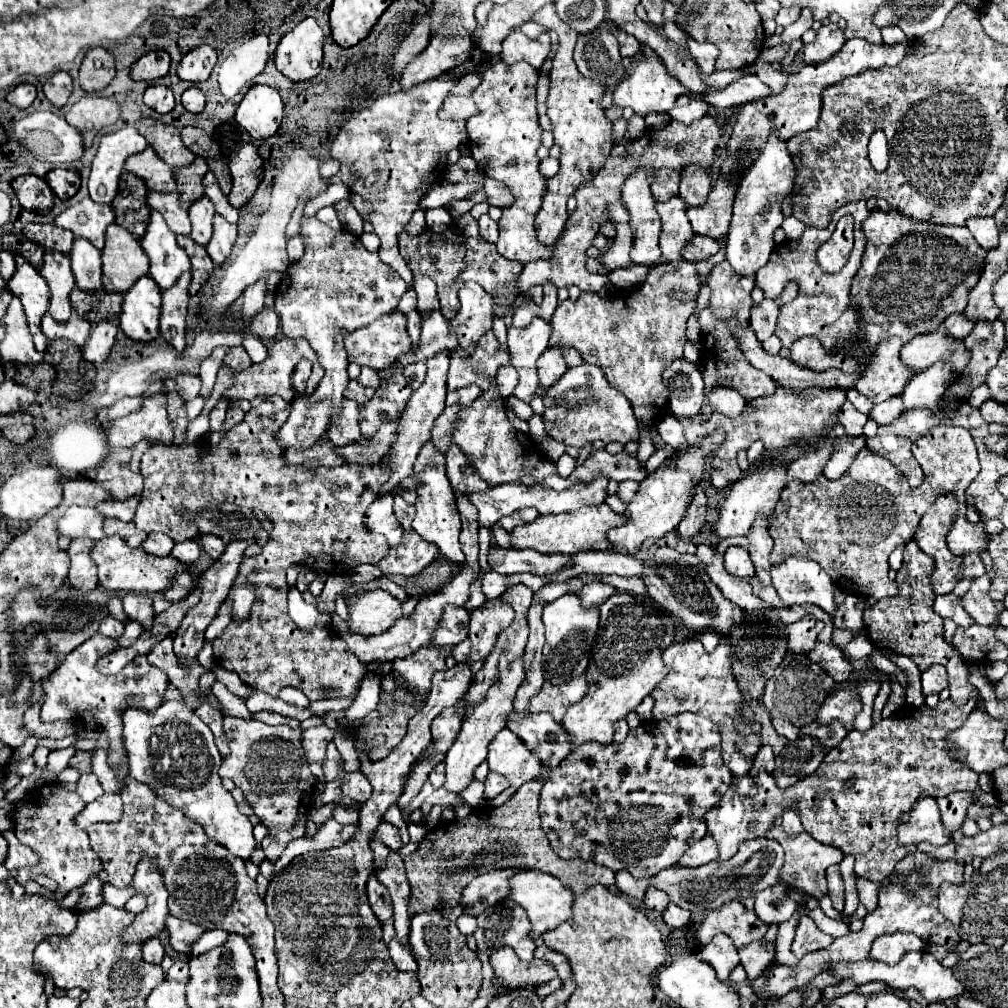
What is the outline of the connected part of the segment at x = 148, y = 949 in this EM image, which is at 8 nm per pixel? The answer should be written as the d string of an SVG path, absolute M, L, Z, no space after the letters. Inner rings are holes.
M151 938L149 942L143 944L141 952L143 952L143 960L145 960L145 962L149 962L149 964L161 964L163 944L159 942L159 938Z

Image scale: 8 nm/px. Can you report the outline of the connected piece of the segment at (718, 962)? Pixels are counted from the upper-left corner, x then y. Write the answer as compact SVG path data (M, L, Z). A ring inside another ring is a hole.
M717 934L707 946L703 946L701 958L715 968L719 980L729 980L731 970L739 964L737 948L727 934Z

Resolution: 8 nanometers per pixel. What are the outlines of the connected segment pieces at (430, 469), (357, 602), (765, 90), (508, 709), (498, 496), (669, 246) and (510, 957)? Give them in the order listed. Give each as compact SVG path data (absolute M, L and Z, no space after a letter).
M427 440L423 444L423 450L419 450L419 458L413 468L413 480L415 480L415 492L417 492L417 502L415 502L415 518L413 518L413 528L415 532L427 540L439 546L441 554L445 554L449 560L461 564L465 560L461 546L459 546L459 532L461 532L461 522L459 522L459 512L455 510L455 492L449 484L449 478L445 474L445 454L435 450L435 444Z
M375 590L349 598L349 628L359 634L383 634L403 616L401 602L389 592Z
M745 76L733 84L729 84L725 90L709 90L709 94L691 94L699 100L705 100L711 106L717 108L729 108L729 106L741 106L759 98L767 98L771 94L771 88L765 86L757 76Z
M505 654L499 662L499 680L487 690L485 702L479 704L475 708L475 712L463 720L461 724L461 732L457 736L457 740L453 742L451 750L447 752L445 764L447 764L447 782L445 788L451 792L461 792L463 788L469 786L469 782L473 780L473 770L487 758L487 746L491 744L491 738L495 738L495 734L499 730L505 728L507 724L507 716L513 712L513 700L515 700L515 692L519 688L519 684L525 678L525 668L523 668L523 658L515 660L515 662L507 662Z
M595 474L595 478L585 484L579 482L563 492L555 492L553 488L535 484L533 486L523 486L523 484L501 484L501 486L493 486L487 488L485 492L475 492L469 490L465 492L467 498L471 498L471 504L477 508L479 514L479 524L485 528L491 528L495 522L499 522L499 518L503 516L511 516L515 510L519 508L527 508L527 506L535 506L539 514L561 514L561 512L571 512L577 510L581 506L591 506L591 504L603 504L607 498L607 484L609 478L605 478L603 474Z
M673 196L667 202L659 202L657 212L661 216L661 260L659 264L679 264L683 260L683 246L693 238L691 224L685 214L685 202L679 196Z
M503 946L495 950L491 954L491 966L495 974L501 976L509 988L537 986L557 978L557 970L547 960L533 958L531 962L523 962L517 958L511 946Z

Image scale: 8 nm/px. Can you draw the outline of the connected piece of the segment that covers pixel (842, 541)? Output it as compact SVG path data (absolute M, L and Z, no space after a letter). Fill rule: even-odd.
M937 426L931 428L925 436L916 440L912 449L916 449L916 460L925 471L925 480L921 486L911 488L905 478L899 474L897 468L893 468L893 464L881 456L877 456L871 450L861 448L849 468L849 472L845 472L841 478L837 480L827 480L823 474L813 480L813 482L799 482L793 480L787 484L787 488L781 492L781 500L777 502L775 508L775 516L771 520L769 532L771 538L775 540L773 552L771 552L771 564L779 564L783 562L787 556L799 556L799 558L809 558L815 560L833 580L839 588L843 588L849 594L859 594L859 596L873 596L873 598L887 598L887 596L895 596L897 594L897 584L893 580L889 580L887 572L889 572L889 554L899 546L899 544L907 544L913 540L913 534L919 526L921 516L925 514L925 510L937 500L939 494L951 490L955 492L957 500L963 500L959 504L959 514L957 520L947 536L947 544L949 550L957 556L965 556L965 554L981 554L987 550L991 536L985 532L983 524L971 524L965 518L965 510L967 510L967 502L965 502L965 490L967 486L973 482L973 478L977 478L979 474L979 460L977 460L977 450L975 450L975 442L971 438L971 434L965 428L959 426Z

